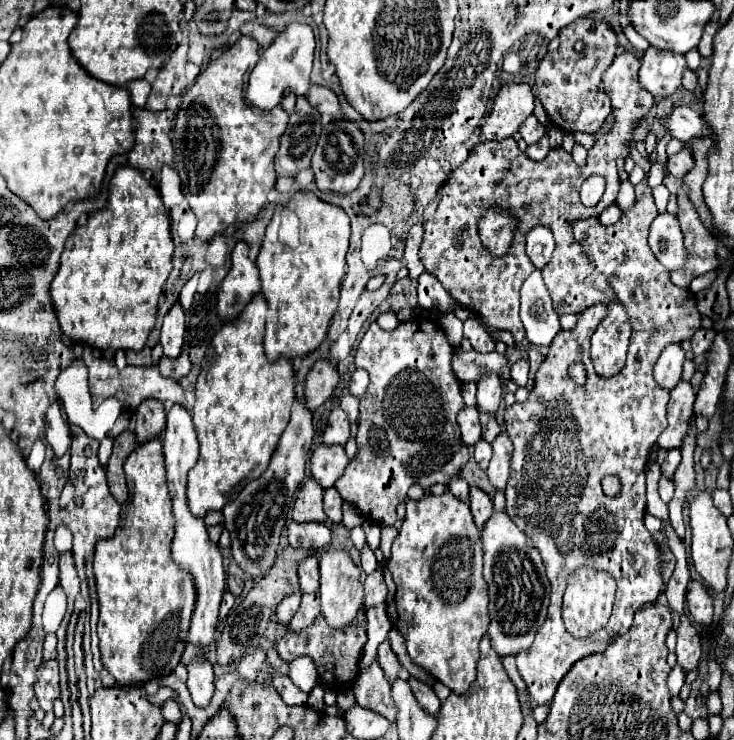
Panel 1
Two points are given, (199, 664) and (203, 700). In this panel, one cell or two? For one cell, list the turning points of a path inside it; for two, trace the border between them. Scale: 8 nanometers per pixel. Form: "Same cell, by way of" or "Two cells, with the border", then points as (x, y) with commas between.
Same cell, by way of (203, 697)

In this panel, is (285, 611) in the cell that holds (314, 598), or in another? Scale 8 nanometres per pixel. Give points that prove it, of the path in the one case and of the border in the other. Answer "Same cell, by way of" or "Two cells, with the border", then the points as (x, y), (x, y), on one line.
Two cells, with the border (287, 625), (290, 622), (290, 619), (292, 619), (292, 617), (294, 617), (294, 615), (296, 614), (296, 611), (300, 606), (303, 594)

